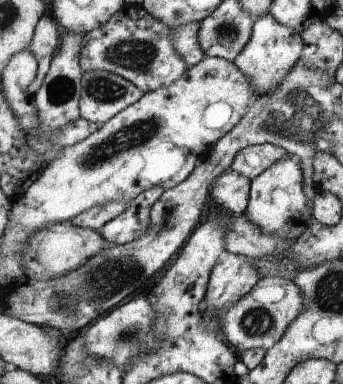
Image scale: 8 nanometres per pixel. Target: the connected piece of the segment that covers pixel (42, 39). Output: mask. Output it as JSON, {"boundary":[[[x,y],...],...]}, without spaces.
{"boundary":[[[43,16],[35,30],[35,37],[30,46],[31,51],[39,59],[39,73],[29,88],[32,96],[35,96],[44,84],[44,80],[46,80],[48,72],[50,72],[50,64],[52,64],[56,56],[58,42],[61,42],[61,38],[61,33],[58,32],[56,24],[52,22],[52,18],[50,16]]]}

